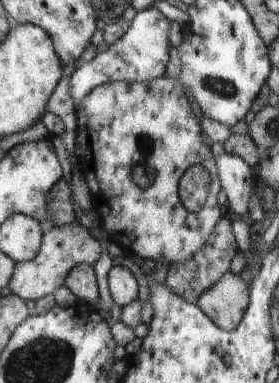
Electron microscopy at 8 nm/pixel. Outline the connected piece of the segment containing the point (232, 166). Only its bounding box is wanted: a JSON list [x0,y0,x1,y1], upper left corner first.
[215,153,256,216]

